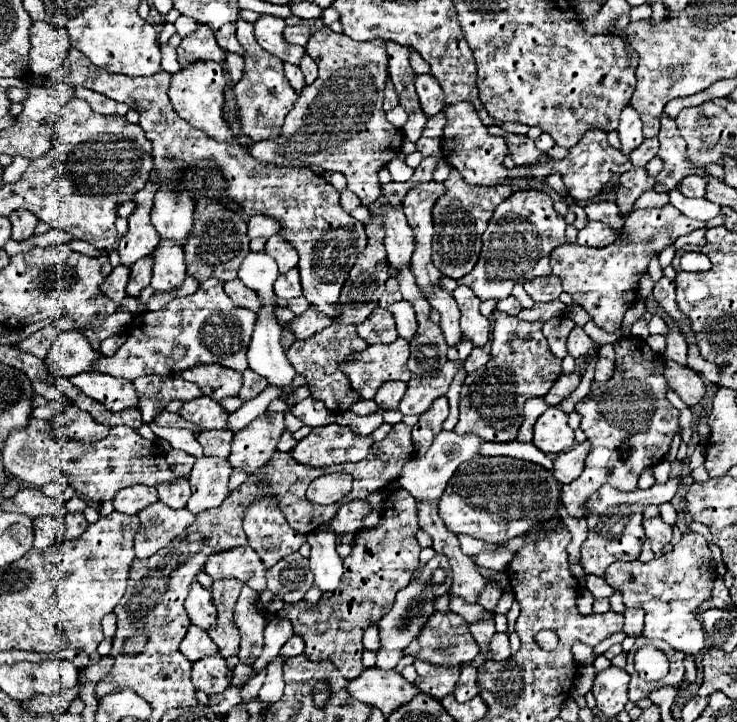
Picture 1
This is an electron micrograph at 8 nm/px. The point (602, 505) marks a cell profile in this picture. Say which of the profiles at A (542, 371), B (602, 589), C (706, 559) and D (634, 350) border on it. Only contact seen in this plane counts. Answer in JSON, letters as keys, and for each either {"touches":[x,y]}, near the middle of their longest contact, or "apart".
{"A":"apart","B":{"touches":[595,575]},"C":{"touches":[616,561]},"D":{"touches":[600,487]}}

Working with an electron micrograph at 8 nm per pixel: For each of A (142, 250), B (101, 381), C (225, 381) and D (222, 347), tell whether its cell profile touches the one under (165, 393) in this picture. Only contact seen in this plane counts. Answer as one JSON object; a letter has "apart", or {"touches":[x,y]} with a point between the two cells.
{"A":"apart","B":{"touches":[137,393]},"C":{"touches":[192,382]},"D":{"touches":[157,375]}}

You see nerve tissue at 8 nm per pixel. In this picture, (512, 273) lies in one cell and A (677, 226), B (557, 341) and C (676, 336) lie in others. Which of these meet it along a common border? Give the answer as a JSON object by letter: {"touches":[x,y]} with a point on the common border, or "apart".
{"A":{"touches":[550,255]},"B":"apart","C":"apart"}

